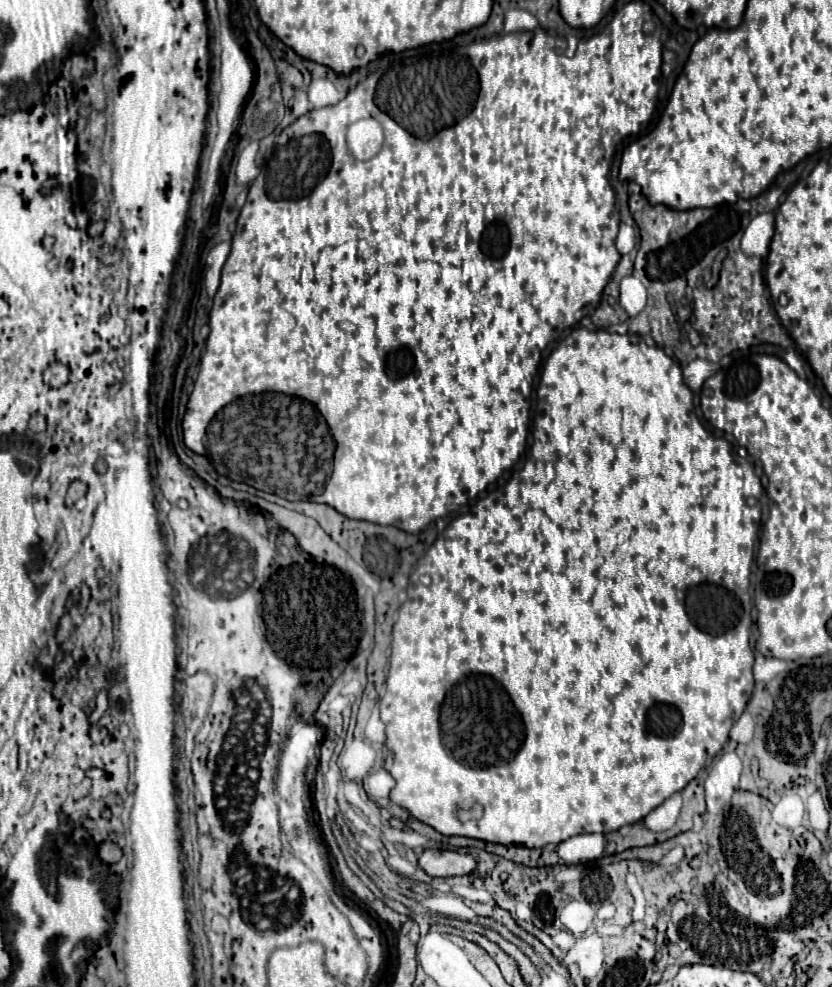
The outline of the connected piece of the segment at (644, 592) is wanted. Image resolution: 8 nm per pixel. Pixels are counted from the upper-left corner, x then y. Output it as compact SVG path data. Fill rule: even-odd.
M576 327L570 335L564 337L564 341L558 343L558 347L550 353L550 357L544 363L542 377L538 387L538 403L534 413L534 431L532 431L532 445L528 451L520 455L520 459L512 465L514 473L508 481L494 481L472 505L472 509L460 517L456 517L444 533L430 545L426 555L416 563L416 569L410 575L408 583L408 599L398 609L398 621L392 629L392 655L390 655L390 671L386 679L386 695L380 699L380 719L386 725L386 759L384 767L386 771L396 779L396 787L390 791L390 801L404 807L412 817L428 823L442 835L464 835L474 837L490 843L500 845L524 845L524 847L544 847L544 845L558 845L574 835L580 833L610 833L618 831L624 825L632 825L646 817L654 807L658 807L664 799L668 799L672 793L682 791L702 769L704 761L718 753L722 745L728 741L730 727L734 719L738 719L750 699L750 693L754 689L754 678L752 668L754 665L754 652L750 645L750 565L754 557L754 541L758 537L758 521L761 519L760 495L763 492L761 480L758 479L753 466L750 463L736 463L732 457L730 443L726 439L712 437L700 419L694 415L694 397L690 387L684 383L680 365L666 355L662 347L648 347L640 337L632 335L620 335L610 333L606 329L586 329ZM474 803L480 803L484 807L484 815L476 821L462 823L454 817L456 809L472 809Z

